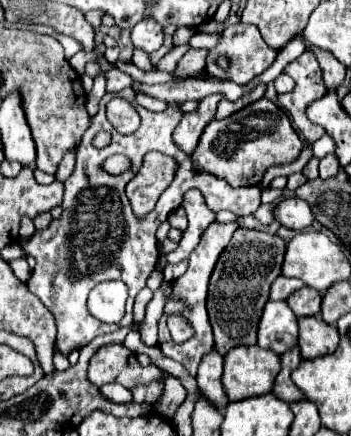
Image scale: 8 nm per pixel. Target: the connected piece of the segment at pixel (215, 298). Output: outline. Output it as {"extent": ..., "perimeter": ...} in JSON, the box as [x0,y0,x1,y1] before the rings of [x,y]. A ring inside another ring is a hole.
{"extent":[207,228,287,356],"perimeter":[[[239,228],[233,234],[231,244],[219,256],[213,270],[207,296],[207,312],[215,334],[215,350],[225,356],[235,346],[251,346],[257,342],[257,326],[265,302],[269,300],[269,288],[281,274],[287,242],[281,236],[271,236],[259,230]],[[237,244],[237,256],[235,256]]]}

